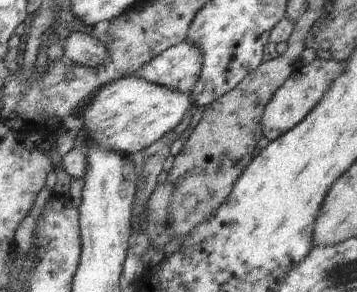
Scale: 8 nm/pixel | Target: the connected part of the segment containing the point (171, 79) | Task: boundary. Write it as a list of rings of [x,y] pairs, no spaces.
[[[186,41],[169,47],[133,75],[175,92],[190,92],[201,74],[202,52]]]

